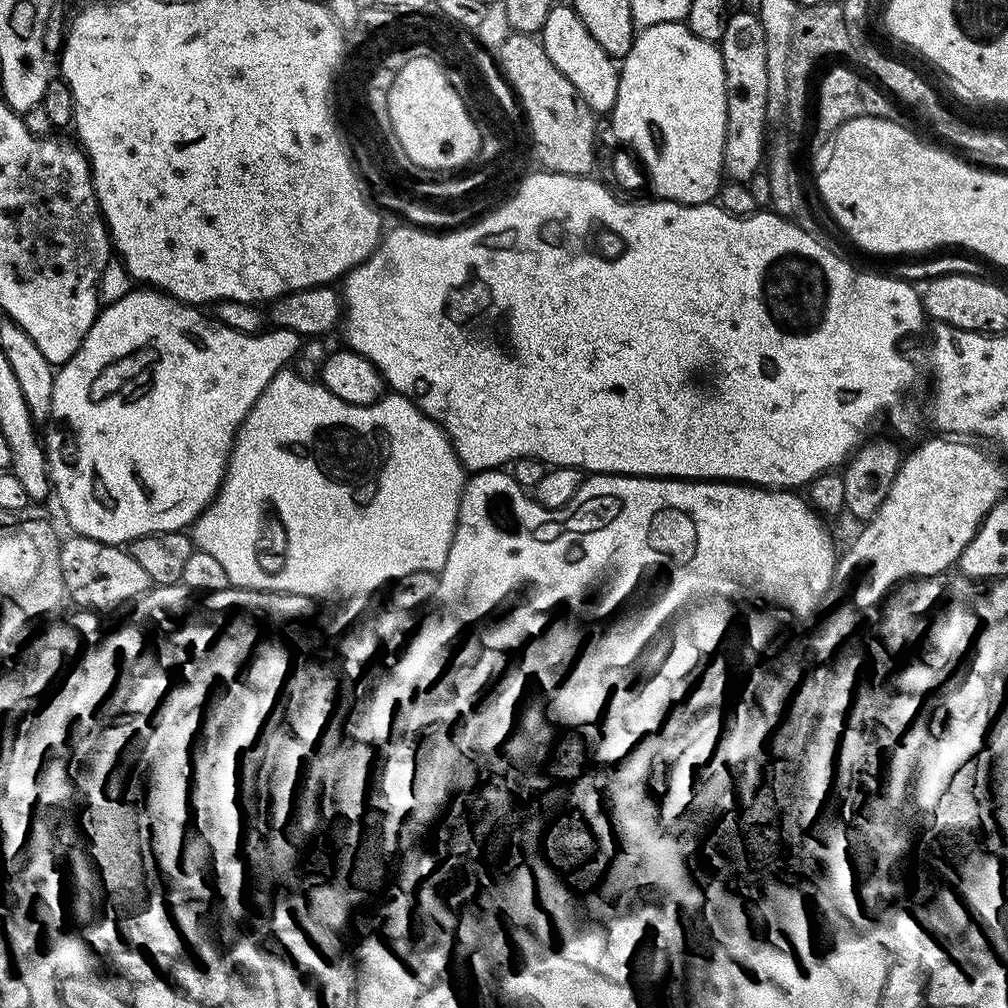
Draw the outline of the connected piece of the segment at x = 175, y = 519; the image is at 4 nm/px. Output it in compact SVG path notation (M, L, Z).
M147 286L133 287L124 297L113 304L103 305L97 311L96 320L90 326L82 346L78 346L78 350L65 364L59 365L54 378L50 416L53 421L56 419L60 423L60 428L50 429L48 437L45 435L42 443L44 451L48 453L48 480L56 491L56 500L75 535L124 546L139 536L155 532L178 532L195 524L220 489L224 469L228 466L228 456L232 453L232 443L236 441L236 431L242 426L246 414L252 409L254 402L258 402L262 390L266 390L268 383L287 365L284 363L302 344L302 338L297 332L285 328L272 328L259 334L239 332L215 319L207 320L200 312L203 311L199 307L184 304L159 290Z

